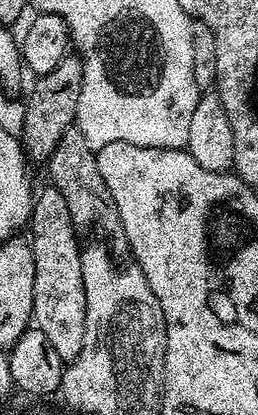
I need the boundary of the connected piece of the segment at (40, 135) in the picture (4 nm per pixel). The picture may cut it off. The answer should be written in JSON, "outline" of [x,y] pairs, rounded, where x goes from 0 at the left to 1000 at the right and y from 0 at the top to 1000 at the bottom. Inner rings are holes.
{"outline":[[[256,133],[229,161],[213,161],[213,171],[182,171],[182,181],[143,186],[132,198],[112,243],[93,246],[97,284],[74,337],[116,390],[174,393],[244,335],[248,320],[279,308],[298,289],[306,229],[322,219],[322,152],[310,135]]]}

